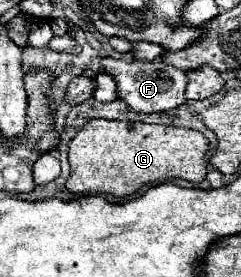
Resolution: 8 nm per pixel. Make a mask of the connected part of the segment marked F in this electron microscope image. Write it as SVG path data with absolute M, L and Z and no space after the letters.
M102 58L102 72L110 74L116 82L118 98L128 104L132 112L162 112L176 108L186 102L184 88L186 88L186 72L176 70L170 64L164 62L130 62L130 60L116 60L116 58Z

